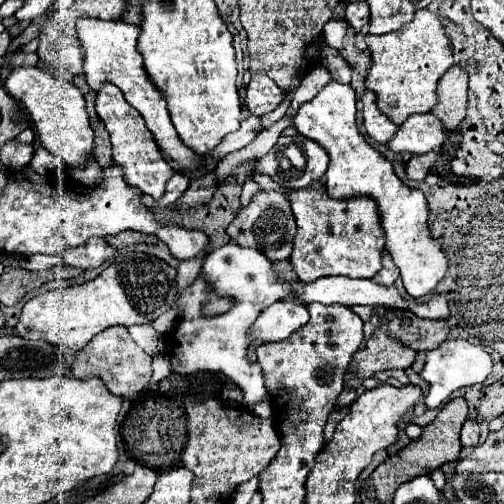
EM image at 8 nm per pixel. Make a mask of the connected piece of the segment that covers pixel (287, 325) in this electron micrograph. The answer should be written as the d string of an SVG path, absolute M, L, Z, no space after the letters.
M278 300L264 310L248 332L248 342L278 342L308 322L308 310L294 300Z

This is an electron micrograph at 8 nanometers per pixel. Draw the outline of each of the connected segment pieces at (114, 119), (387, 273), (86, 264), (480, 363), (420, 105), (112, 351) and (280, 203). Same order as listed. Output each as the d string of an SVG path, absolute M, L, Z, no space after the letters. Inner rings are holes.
M106 82L96 92L96 112L106 124L106 130L110 132L112 140L112 162L124 172L124 180L128 186L138 188L142 194L152 196L154 200L160 200L166 192L168 180L174 176L170 164L164 160L158 144L152 140L152 134L148 132L142 116L124 100L120 88Z
M384 252L384 256L382 256L382 268L380 268L380 272L372 280L376 284L380 284L380 286L394 286L394 282L396 282L398 276L400 276L400 272L398 272L396 264L392 262L390 254Z
M92 238L82 246L76 248L66 248L60 258L68 266L76 268L98 268L102 262L106 262L114 254L114 248L104 240L104 238Z
M446 340L434 350L426 352L426 366L420 376L430 384L424 404L426 408L438 408L454 390L484 382L492 370L492 358L482 346L474 346L468 340Z
M420 10L412 22L404 24L396 32L382 36L368 34L366 44L372 54L372 66L364 86L376 94L378 110L398 126L412 114L430 112L430 108L436 104L438 80L454 64L450 40L444 34L440 18L430 10Z
M124 326L106 328L100 332L88 346L76 352L74 364L72 364L72 376L84 378L84 376L98 376L106 388L120 398L138 396L152 378L152 358L128 336L128 330Z
M258 192L248 206L244 206L234 222L228 226L228 236L236 240L240 246L252 246L262 252L270 262L284 262L290 258L294 248L296 224L294 214L290 210L290 200L278 192Z

